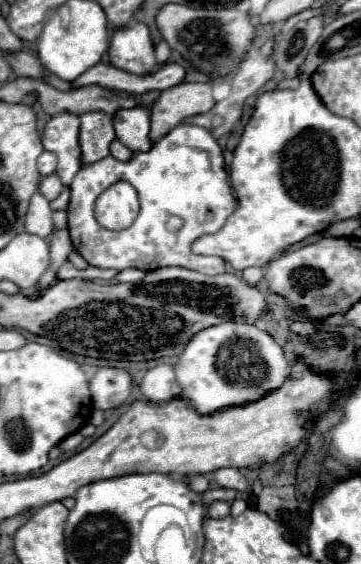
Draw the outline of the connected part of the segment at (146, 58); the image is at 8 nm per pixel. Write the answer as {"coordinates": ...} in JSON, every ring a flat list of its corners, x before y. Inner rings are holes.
{"coordinates":[[145,23,113,31,109,45,111,65,133,75,149,75,155,69,153,41]]}

